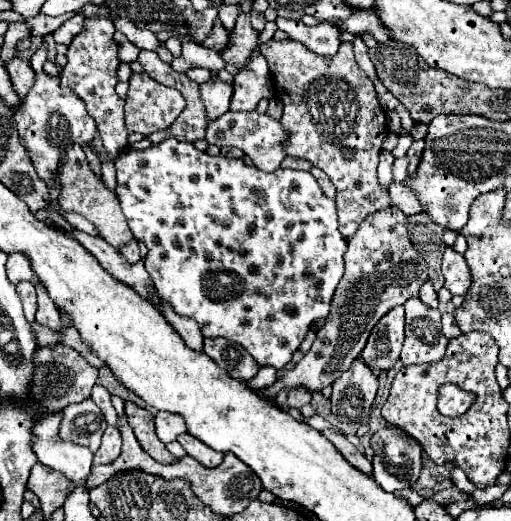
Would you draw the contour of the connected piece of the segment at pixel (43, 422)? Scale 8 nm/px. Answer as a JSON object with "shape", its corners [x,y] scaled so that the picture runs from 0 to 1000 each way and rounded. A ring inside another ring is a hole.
{"shape":[[[86,789],[70,797],[70,812],[63,816],[63,862],[82,893],[125,908],[149,927],[153,942],[164,942],[184,869],[172,858],[114,839],[121,797],[121,789]]]}

